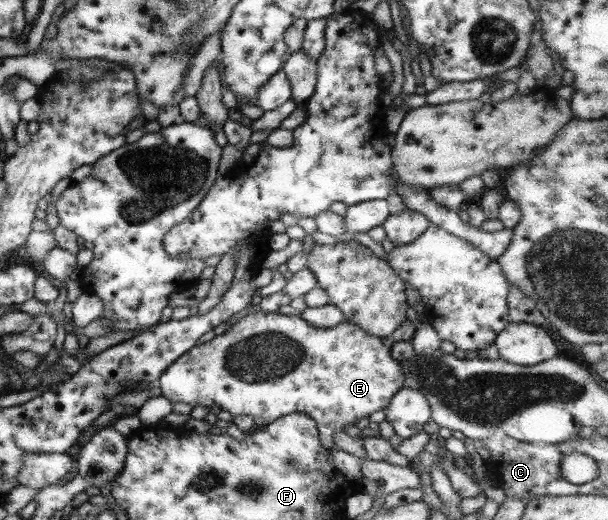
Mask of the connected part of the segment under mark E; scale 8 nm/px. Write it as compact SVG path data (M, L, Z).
M278 311L274 313L257 312L245 315L231 325L224 333L214 335L209 341L189 348L182 356L179 356L179 358L176 358L174 362L171 362L164 368L156 381L158 381L161 396L169 400L170 403L184 402L184 404L189 404L191 407L207 406L210 408L210 406L218 406L220 410L229 412L232 417L240 415L250 416L254 421L256 429L264 428L265 425L270 424L280 415L287 415L288 413L306 414L315 422L316 430L318 431L318 440L321 445L324 448L330 449L334 446L333 436L335 434L344 431L345 426L356 424L360 418L366 418L372 412L378 412L378 410L386 408L389 400L403 387L405 376L403 375L400 362L397 362L390 355L392 343L389 336L386 338L376 338L375 336L366 334L355 324L344 321L339 322L332 328L314 328L312 325L306 324L300 315L282 315Z

